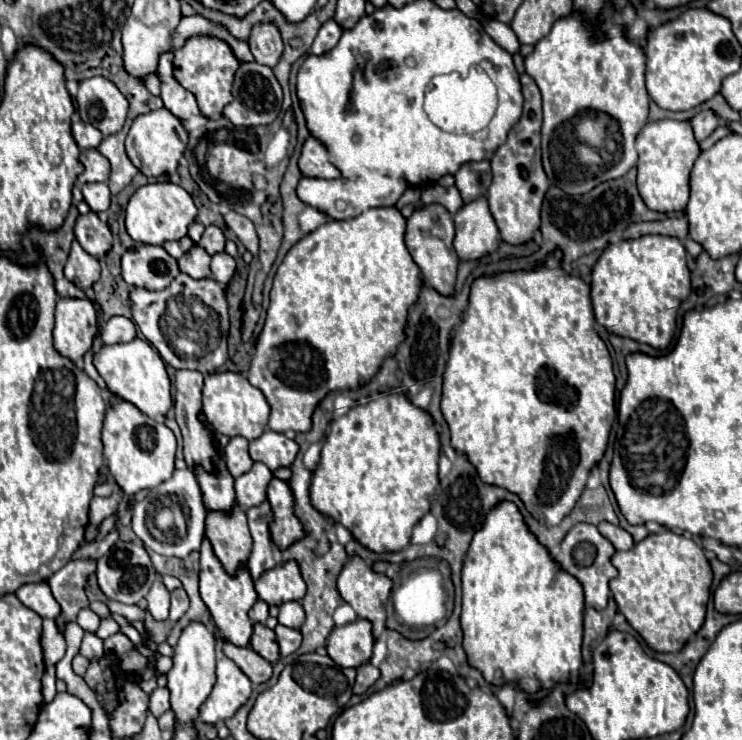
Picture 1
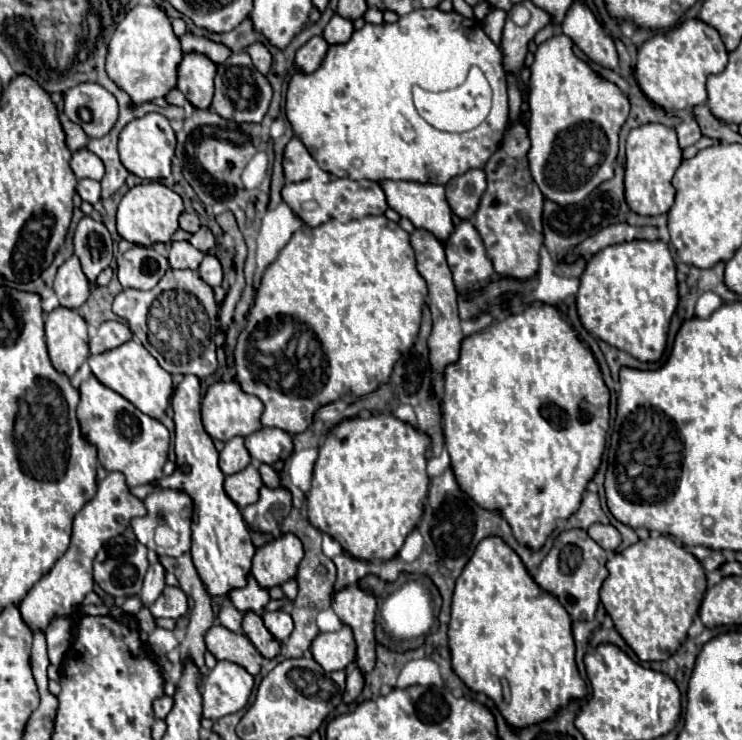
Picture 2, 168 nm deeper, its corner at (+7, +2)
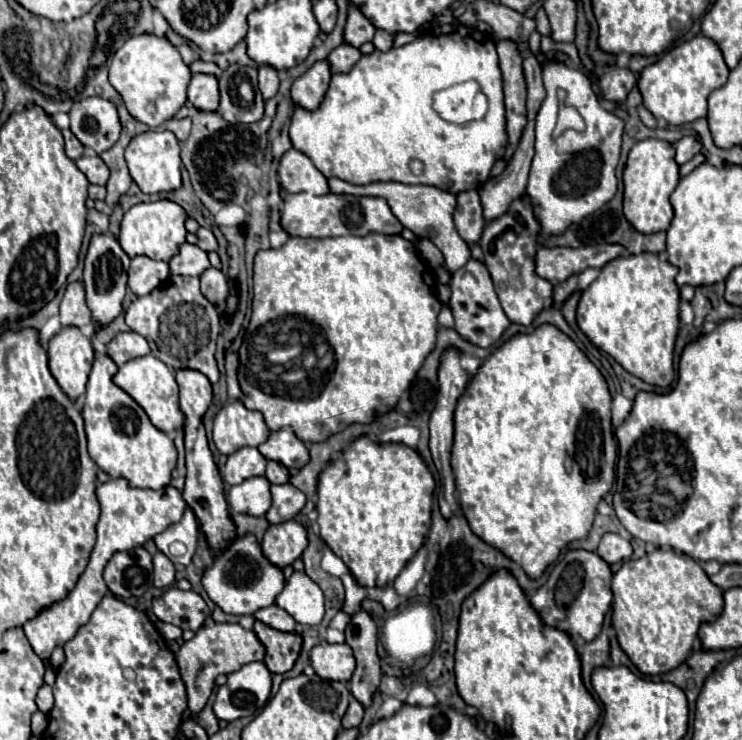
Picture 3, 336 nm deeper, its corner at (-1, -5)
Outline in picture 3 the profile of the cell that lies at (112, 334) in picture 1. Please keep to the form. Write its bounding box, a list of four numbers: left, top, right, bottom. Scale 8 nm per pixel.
[107,331,151,367]

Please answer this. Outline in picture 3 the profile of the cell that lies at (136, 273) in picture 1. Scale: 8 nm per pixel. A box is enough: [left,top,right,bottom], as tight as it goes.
[129,257,169,295]

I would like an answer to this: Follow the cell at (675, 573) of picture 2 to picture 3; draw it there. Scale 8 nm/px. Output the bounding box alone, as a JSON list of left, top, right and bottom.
[611,549,723,675]

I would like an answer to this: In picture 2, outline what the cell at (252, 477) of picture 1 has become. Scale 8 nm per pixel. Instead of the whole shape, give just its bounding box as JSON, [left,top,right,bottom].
[225,464,263,508]

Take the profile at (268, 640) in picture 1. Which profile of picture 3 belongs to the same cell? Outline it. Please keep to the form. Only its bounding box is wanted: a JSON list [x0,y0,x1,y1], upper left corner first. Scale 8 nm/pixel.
[255,621,301,673]

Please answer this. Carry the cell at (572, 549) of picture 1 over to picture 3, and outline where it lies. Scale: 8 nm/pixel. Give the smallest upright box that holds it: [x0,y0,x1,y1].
[529,549,613,641]

